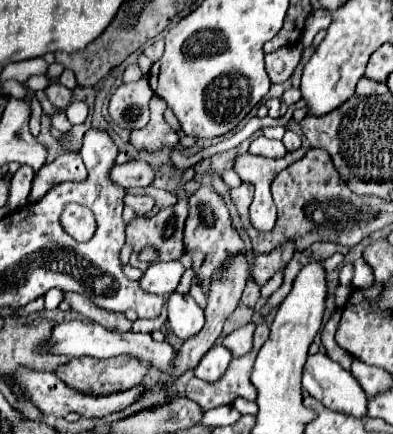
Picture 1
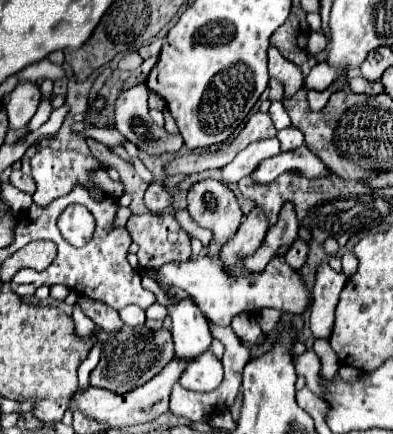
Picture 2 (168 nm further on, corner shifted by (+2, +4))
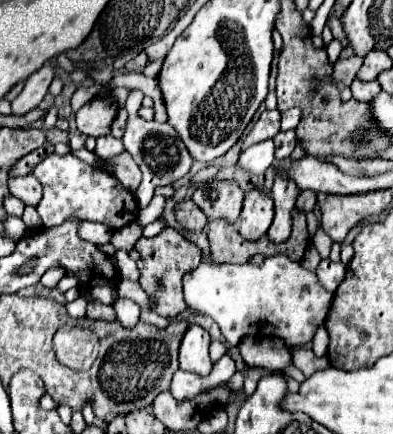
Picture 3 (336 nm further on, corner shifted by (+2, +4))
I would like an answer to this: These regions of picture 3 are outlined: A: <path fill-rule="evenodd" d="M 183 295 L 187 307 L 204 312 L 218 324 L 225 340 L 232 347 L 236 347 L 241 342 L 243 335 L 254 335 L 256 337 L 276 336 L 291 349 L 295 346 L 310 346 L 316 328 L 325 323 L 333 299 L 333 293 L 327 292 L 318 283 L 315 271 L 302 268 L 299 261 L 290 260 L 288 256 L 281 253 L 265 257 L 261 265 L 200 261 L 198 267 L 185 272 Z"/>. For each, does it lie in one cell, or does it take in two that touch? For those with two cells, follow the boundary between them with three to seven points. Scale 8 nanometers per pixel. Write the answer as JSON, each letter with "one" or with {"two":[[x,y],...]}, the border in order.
{"A":"one"}

